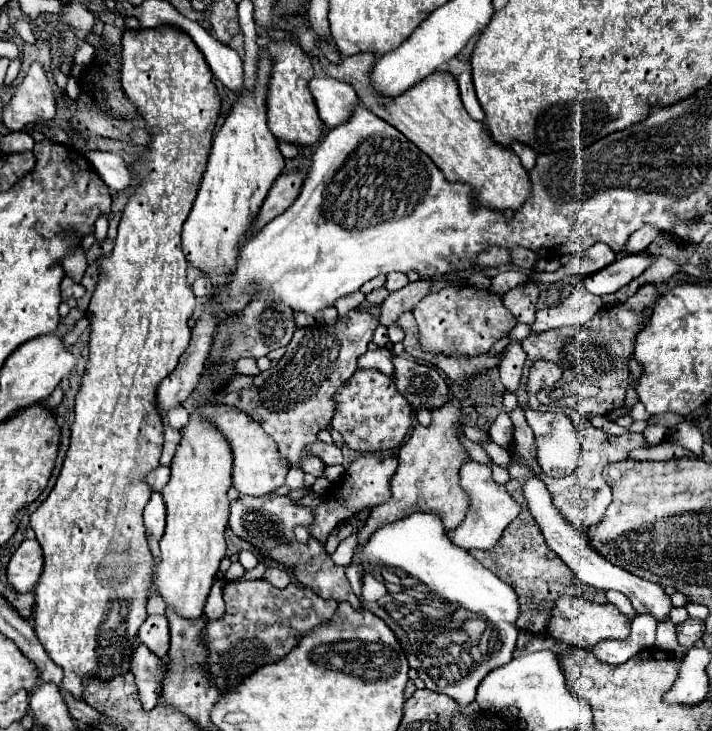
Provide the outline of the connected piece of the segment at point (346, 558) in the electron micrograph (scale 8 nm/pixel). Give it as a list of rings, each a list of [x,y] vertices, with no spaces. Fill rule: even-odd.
[[[358,531],[352,533],[349,537],[344,539],[337,547],[332,555],[332,560],[335,565],[347,566],[351,563],[354,554],[354,549],[358,545]]]

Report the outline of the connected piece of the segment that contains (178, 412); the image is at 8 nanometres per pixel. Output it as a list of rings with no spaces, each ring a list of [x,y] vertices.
[[[178,405],[178,407],[174,407],[174,409],[168,411],[166,419],[168,419],[170,427],[180,430],[188,423],[188,411],[182,405]]]

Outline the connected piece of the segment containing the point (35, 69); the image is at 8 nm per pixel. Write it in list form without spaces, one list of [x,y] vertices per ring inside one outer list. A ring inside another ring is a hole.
[[[34,63],[26,79],[16,87],[12,101],[2,111],[8,131],[26,131],[26,125],[50,121],[56,115],[56,97],[40,63]]]

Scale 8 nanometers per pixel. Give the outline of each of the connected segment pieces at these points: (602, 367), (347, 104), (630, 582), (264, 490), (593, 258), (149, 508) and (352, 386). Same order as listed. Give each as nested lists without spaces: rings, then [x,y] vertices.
[[[642,285],[636,295],[632,295],[624,303],[602,307],[584,325],[558,327],[558,329],[548,329],[544,333],[530,333],[528,339],[522,341],[522,347],[524,347],[528,357],[526,357],[526,363],[524,363],[524,373],[522,373],[520,387],[516,391],[518,393],[518,405],[522,407],[524,401],[528,399],[526,377],[528,377],[530,365],[538,359],[546,359],[546,361],[558,363],[560,367],[568,367],[568,371],[564,369],[566,375],[592,377],[592,385],[628,385],[630,383],[628,359],[634,353],[636,335],[644,327],[644,309],[648,305],[652,305],[658,297],[660,297],[660,293],[654,285]]]
[[[314,77],[310,81],[310,91],[316,99],[318,113],[326,127],[338,127],[350,119],[350,113],[360,103],[356,91],[350,83],[332,77]]]
[[[510,451],[510,459],[512,459],[512,461],[510,461],[508,473],[510,473],[512,479],[524,479],[524,497],[526,497],[526,501],[528,501],[528,507],[530,507],[532,517],[536,519],[536,523],[540,525],[540,529],[542,529],[542,533],[544,533],[544,537],[546,537],[548,547],[550,547],[554,553],[558,553],[558,557],[576,573],[576,577],[578,577],[582,583],[586,583],[586,585],[590,585],[590,587],[596,587],[596,589],[604,589],[604,591],[614,589],[614,591],[620,591],[620,593],[624,593],[624,595],[630,599],[630,603],[632,603],[632,607],[636,609],[636,613],[652,613],[658,621],[666,621],[666,619],[668,619],[668,613],[670,613],[670,609],[672,609],[672,603],[670,603],[670,597],[664,593],[662,585],[660,585],[660,583],[646,581],[646,579],[640,579],[638,575],[628,573],[626,569],[620,569],[620,567],[608,563],[608,559],[604,559],[604,557],[590,545],[588,535],[582,537],[570,523],[566,523],[566,521],[560,517],[558,509],[552,505],[552,497],[550,497],[546,485],[544,485],[538,477],[534,477],[528,467],[520,465],[520,459],[516,457],[514,451]]]
[[[210,405],[210,407],[202,407],[200,411],[228,437],[228,443],[232,445],[232,455],[234,455],[232,485],[242,495],[262,497],[284,485],[286,475],[290,471],[290,463],[278,453],[276,443],[272,441],[272,437],[268,437],[268,433],[260,427],[260,423],[256,423],[248,413],[228,405]]]
[[[596,243],[592,245],[592,249],[576,255],[566,267],[562,267],[556,273],[546,273],[546,275],[536,275],[536,281],[546,281],[546,283],[554,283],[556,277],[572,277],[572,275],[590,275],[596,273],[604,267],[608,267],[610,263],[616,261],[616,253],[612,249],[608,249],[608,245],[604,243]]]
[[[152,493],[152,499],[148,501],[148,505],[144,509],[144,523],[146,523],[146,537],[148,537],[150,551],[152,551],[154,559],[158,559],[160,557],[158,541],[162,537],[162,529],[166,523],[166,505],[164,505],[160,493]]]
[[[358,369],[354,377],[350,377],[336,391],[334,401],[336,407],[330,425],[336,431],[340,431],[344,443],[354,451],[362,451],[362,453],[390,451],[404,441],[412,425],[410,403],[398,393],[394,379],[376,369]]]

